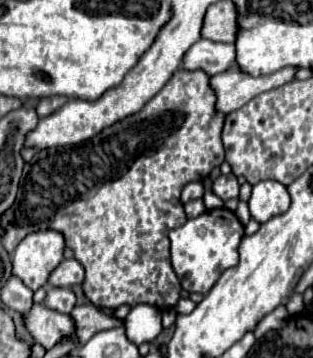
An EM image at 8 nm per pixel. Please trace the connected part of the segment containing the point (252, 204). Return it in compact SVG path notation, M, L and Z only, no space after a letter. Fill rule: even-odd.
M273 179L253 185L253 193L249 199L249 211L251 211L251 217L255 217L255 221L265 223L275 215L285 213L287 209L289 209L289 193L285 185Z

